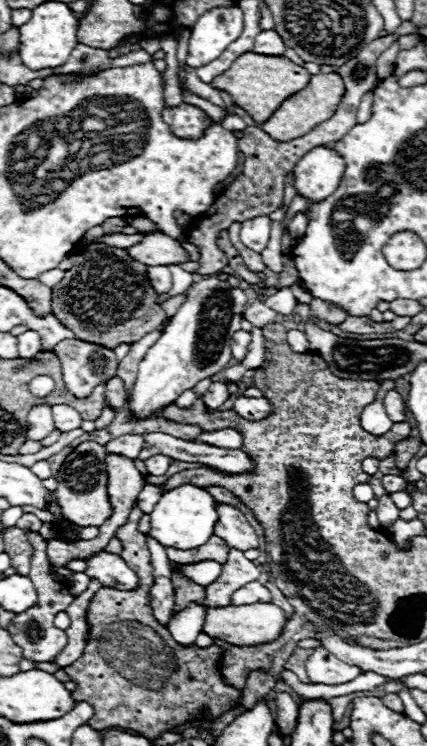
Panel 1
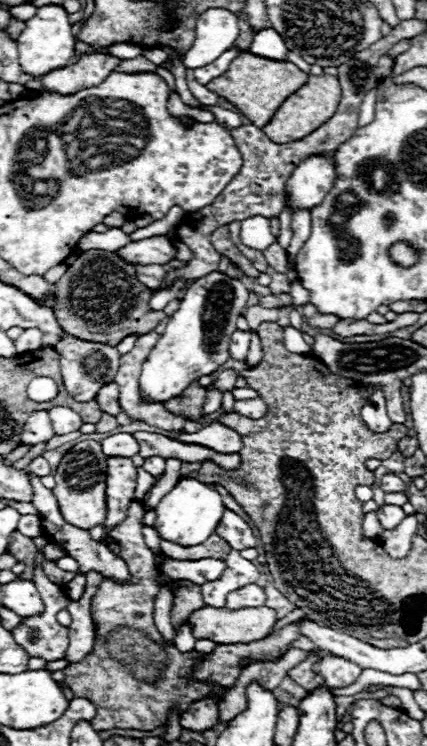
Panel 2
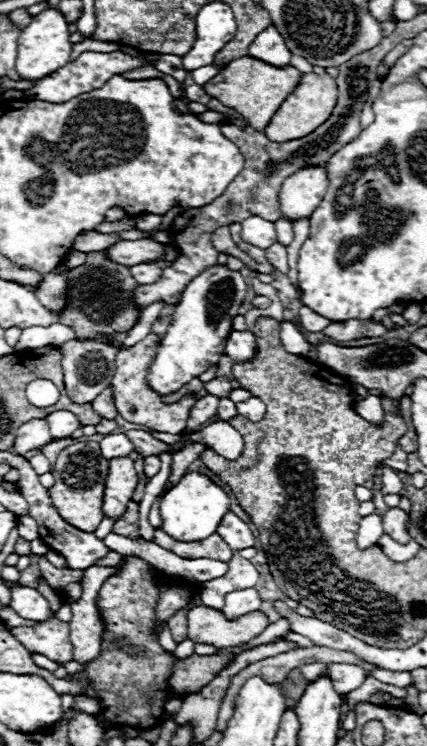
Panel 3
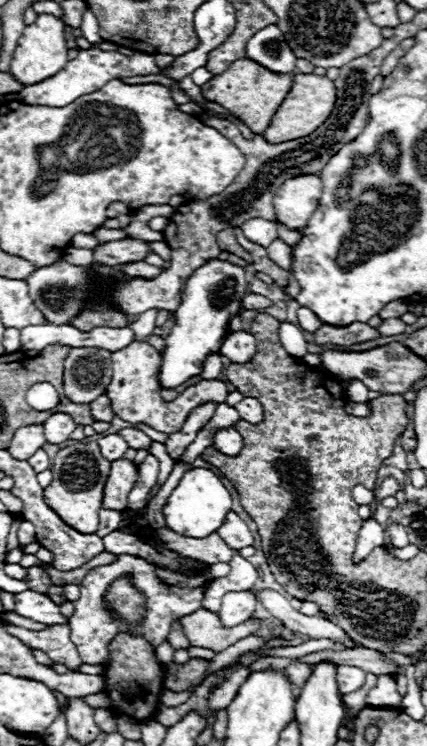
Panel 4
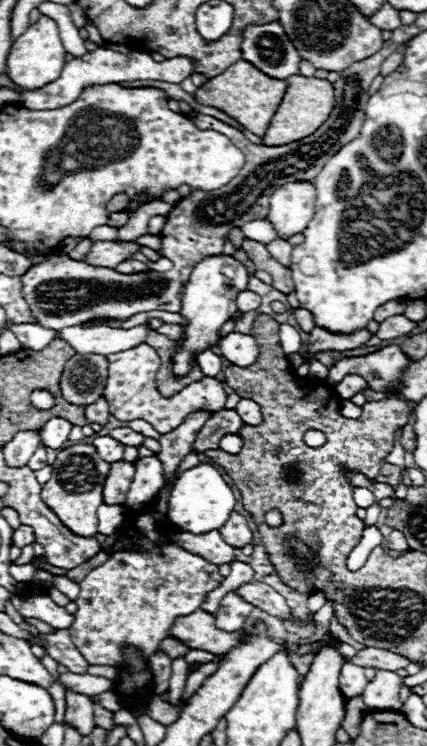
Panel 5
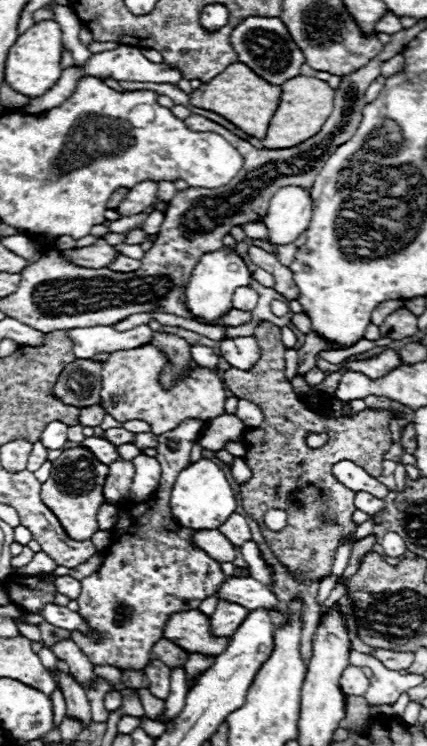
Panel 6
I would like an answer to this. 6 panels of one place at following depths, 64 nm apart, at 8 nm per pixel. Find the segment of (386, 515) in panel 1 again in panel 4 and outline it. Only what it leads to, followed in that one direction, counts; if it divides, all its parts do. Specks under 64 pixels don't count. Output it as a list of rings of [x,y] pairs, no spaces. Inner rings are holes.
[[[392,524],[392,526],[388,528],[388,538],[390,538],[390,544],[392,544],[394,548],[404,548],[404,546],[408,546],[408,536],[406,536],[404,528],[400,528],[400,524]]]

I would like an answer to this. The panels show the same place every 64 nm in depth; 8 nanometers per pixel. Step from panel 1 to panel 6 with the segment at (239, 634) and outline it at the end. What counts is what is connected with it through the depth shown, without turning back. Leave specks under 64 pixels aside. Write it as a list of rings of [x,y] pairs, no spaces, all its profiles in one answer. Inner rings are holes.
[[[200,610],[178,612],[172,616],[172,620],[164,626],[164,638],[186,652],[202,652],[212,656],[224,652],[228,644],[228,638],[210,636],[210,620]]]

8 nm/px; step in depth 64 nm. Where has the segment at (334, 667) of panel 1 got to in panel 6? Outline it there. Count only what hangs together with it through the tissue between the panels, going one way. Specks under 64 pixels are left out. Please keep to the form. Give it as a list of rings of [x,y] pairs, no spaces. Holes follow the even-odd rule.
[[[348,666],[344,672],[342,672],[342,678],[340,678],[340,688],[346,696],[364,696],[366,690],[370,686],[370,680],[364,676],[364,672],[356,666]]]

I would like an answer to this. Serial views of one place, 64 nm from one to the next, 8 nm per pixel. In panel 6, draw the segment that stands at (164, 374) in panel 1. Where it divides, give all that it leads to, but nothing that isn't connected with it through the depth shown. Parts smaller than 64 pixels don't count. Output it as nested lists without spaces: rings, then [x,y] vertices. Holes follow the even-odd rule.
[[[222,246],[216,252],[206,252],[200,262],[196,264],[190,282],[186,286],[186,300],[188,300],[188,308],[192,314],[206,318],[206,320],[214,320],[218,316],[222,316],[224,312],[232,310],[232,294],[236,288],[240,286],[248,286],[250,284],[250,270],[244,262],[244,258],[236,252],[230,250],[226,246]]]

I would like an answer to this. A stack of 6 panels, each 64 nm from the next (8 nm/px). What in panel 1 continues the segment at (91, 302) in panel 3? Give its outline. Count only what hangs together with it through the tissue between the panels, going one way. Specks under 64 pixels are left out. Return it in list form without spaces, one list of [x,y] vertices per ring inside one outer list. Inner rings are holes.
[[[92,244],[76,256],[76,264],[52,288],[52,312],[62,326],[76,332],[76,338],[116,348],[122,342],[136,342],[140,336],[160,328],[166,314],[156,304],[156,296],[146,278],[144,264],[132,260],[126,250]]]

